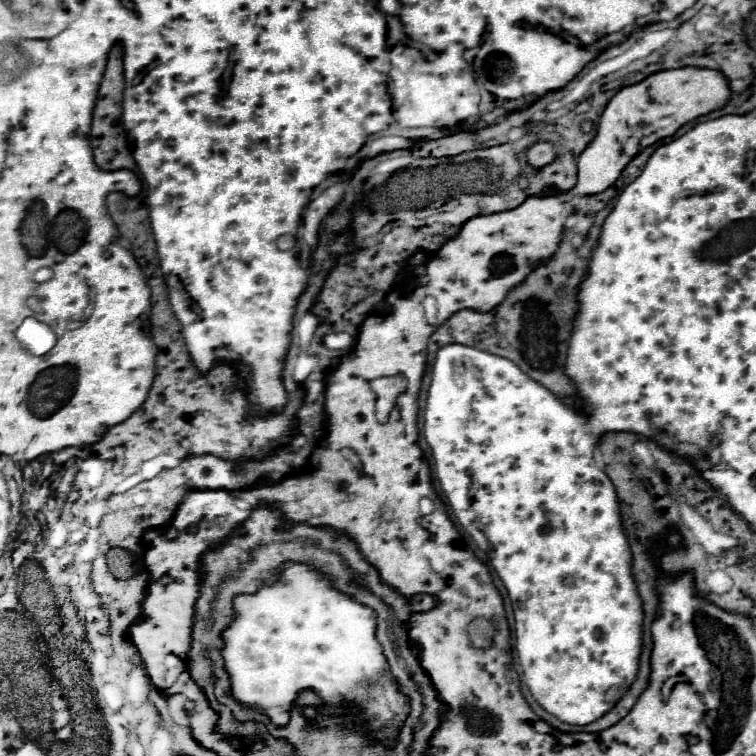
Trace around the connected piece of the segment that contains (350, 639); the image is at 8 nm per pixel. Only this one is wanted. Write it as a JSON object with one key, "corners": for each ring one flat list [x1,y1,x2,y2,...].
{"corners":[[284,564,284,566,282,566,282,574,280,574,280,578,278,578,274,584,260,588,258,594,254,594,254,596,238,596,238,598,234,600,234,608,236,608,236,620,234,620,232,626,230,626,228,630,224,630,224,634,222,634,222,638,224,638,224,642,226,642,222,654,224,654,224,660,226,660,228,672,230,672,230,676,232,676,232,690,234,690,234,696,236,696,242,704,258,704,258,706,270,716,270,720,272,720,274,724,286,724,286,722,288,722,288,716,290,716,290,702,296,698,298,690,302,690,302,688,314,688,314,690,318,690,318,692,322,694,324,702,328,703,324,706,324,711,330,714,339,714,343,712,339,708,342,703,352,702,358,704,362,710,363,720,367,721,369,726,368,730,372,733,373,738,384,741,388,746,392,746,395,743,397,732,404,723,404,718,406,718,406,714,409,714,410,709,409,706,406,706,406,696,402,696,402,694,398,692,398,688,396,688,396,684,394,684,394,678,390,678,390,674,388,674,383,650,380,648,378,640,376,640,376,634,374,634,374,632,376,632,376,614,374,614,370,608,366,608,366,606,354,602,354,600,352,600,350,596,346,596,346,594,336,592,336,590,330,586,330,580,324,578,324,576,320,576,320,574,318,574,312,566,308,566,308,564]]}

